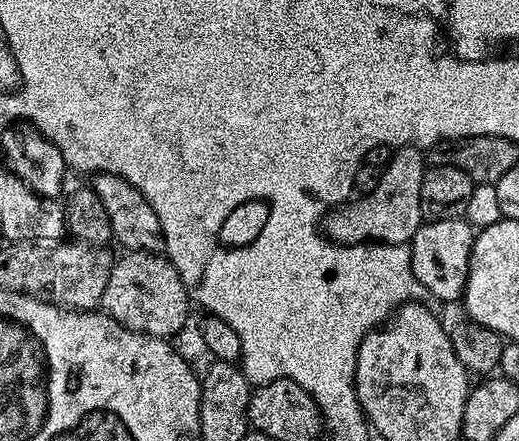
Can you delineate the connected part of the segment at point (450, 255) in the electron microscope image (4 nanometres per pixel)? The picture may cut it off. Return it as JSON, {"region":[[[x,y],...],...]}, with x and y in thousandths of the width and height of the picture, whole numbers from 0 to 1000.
{"region":[[[894,494],[813,503],[811,517],[796,531],[788,571],[792,610],[829,671],[857,687],[873,687],[879,678],[882,685],[894,671],[913,540],[915,517]]]}

